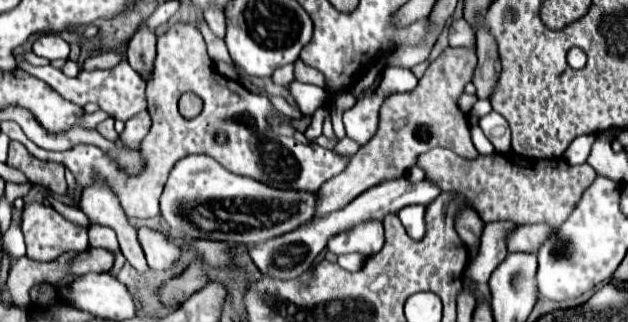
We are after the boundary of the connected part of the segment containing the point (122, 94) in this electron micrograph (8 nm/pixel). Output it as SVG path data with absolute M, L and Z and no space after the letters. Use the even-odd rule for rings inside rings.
M124 59L120 65L116 65L114 69L98 69L98 71L82 71L76 77L66 77L60 69L54 69L52 65L48 67L36 67L30 65L26 61L18 63L18 69L22 69L24 73L42 79L44 83L48 83L56 93L60 93L64 99L84 107L86 103L98 103L98 107L102 111L106 111L110 117L120 119L120 121L128 121L130 117L134 117L136 113L146 109L146 83L138 77L138 73L134 73L134 69L128 65L128 61Z

